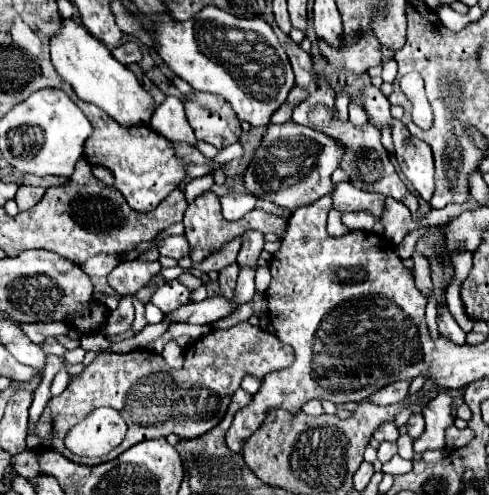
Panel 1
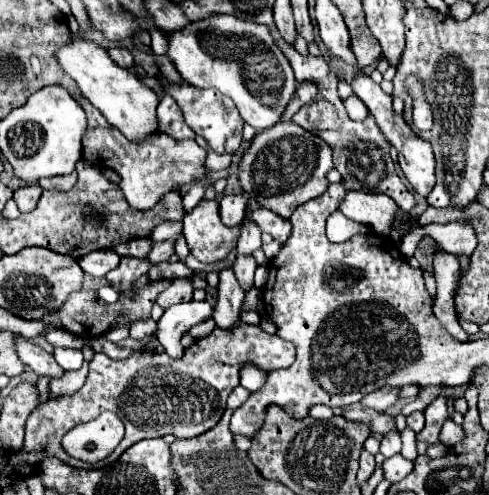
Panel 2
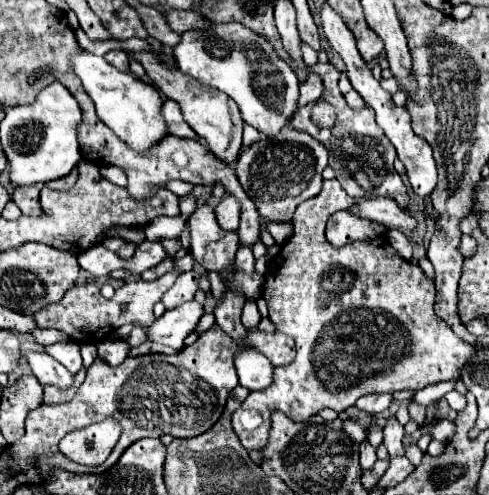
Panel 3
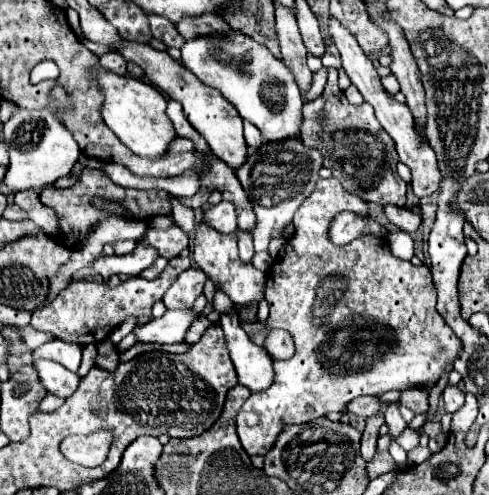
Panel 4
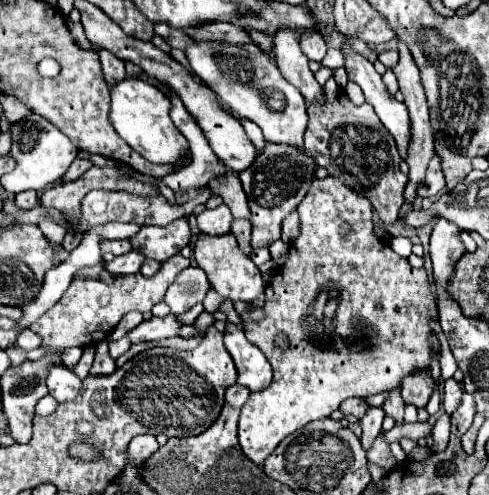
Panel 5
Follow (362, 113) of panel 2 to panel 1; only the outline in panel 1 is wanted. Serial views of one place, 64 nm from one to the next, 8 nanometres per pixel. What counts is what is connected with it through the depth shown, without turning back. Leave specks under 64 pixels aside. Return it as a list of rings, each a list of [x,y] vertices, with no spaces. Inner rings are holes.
[[[350,102],[348,114],[350,114],[350,122],[356,124],[356,126],[362,126],[362,124],[368,122],[368,114],[366,114],[364,108],[362,108],[360,104],[356,104],[356,102]]]

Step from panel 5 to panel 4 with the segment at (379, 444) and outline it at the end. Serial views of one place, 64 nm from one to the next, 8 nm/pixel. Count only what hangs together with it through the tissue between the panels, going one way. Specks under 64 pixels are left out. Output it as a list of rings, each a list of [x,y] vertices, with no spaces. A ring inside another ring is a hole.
[[[376,450],[374,458],[368,462],[368,474],[370,474],[370,478],[378,478],[380,474],[392,472],[394,468],[396,468],[396,462],[392,460],[392,456],[388,452],[380,452],[380,450]]]

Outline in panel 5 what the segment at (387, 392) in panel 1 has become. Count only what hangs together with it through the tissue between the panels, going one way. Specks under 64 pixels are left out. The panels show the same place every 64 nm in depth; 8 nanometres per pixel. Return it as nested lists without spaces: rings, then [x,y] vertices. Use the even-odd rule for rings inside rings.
[[[348,398],[348,400],[344,400],[344,404],[340,404],[338,412],[342,412],[344,416],[350,414],[350,416],[362,418],[364,412],[366,412],[366,408],[368,408],[368,404],[362,398]]]

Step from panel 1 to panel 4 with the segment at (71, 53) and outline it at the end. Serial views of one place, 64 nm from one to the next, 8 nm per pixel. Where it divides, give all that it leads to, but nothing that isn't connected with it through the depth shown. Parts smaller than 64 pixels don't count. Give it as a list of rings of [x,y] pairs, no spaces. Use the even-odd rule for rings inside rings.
[[[102,66],[96,70],[96,84],[102,88],[106,100],[102,104],[102,118],[108,128],[138,156],[158,160],[168,152],[170,142],[176,138],[172,122],[166,116],[166,100],[158,88],[132,76],[116,76]]]

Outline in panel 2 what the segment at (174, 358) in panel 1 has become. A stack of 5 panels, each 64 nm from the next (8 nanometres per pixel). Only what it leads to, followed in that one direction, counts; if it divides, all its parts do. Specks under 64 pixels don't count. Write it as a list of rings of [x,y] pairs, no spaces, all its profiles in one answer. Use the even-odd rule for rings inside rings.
[[[204,300],[204,302],[184,302],[184,304],[176,304],[172,308],[168,308],[162,318],[158,320],[156,326],[156,340],[166,348],[166,354],[172,358],[180,358],[182,352],[178,352],[180,348],[180,340],[182,336],[196,324],[200,324],[202,320],[206,320],[208,316],[212,316],[214,308]]]

